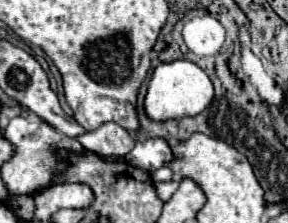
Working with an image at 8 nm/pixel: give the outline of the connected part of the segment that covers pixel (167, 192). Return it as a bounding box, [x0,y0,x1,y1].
[154,179,180,203]

